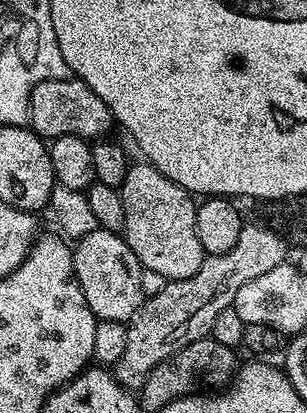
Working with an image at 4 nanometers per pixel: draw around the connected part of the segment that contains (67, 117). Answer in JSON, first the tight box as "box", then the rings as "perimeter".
{"box":[29,77,113,141],"perimeter":[[[72,77],[46,79],[35,86],[31,94],[29,126],[36,135],[47,141],[66,135],[99,141],[110,136],[107,134],[110,133],[111,127],[113,128],[113,120],[105,101],[101,101],[101,97],[97,97],[97,93],[93,93],[93,89],[85,85],[85,81]]]}

